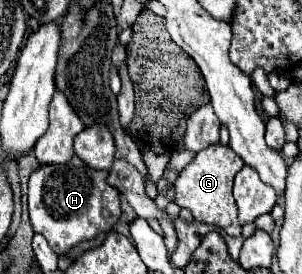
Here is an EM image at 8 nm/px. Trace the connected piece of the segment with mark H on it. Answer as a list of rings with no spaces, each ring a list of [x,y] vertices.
[[[79,157],[63,165],[41,165],[29,177],[29,217],[33,231],[47,239],[55,255],[65,255],[81,241],[115,227],[121,217],[119,191],[107,183],[105,171],[91,169]]]

